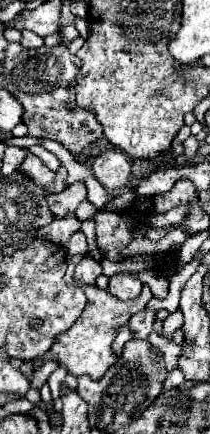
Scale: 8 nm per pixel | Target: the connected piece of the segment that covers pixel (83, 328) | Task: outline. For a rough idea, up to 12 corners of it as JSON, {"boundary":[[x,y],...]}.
{"boundary":[[83,288],[81,318],[33,360],[55,360],[75,378],[103,378],[113,358],[113,326],[153,298],[137,300]]}

